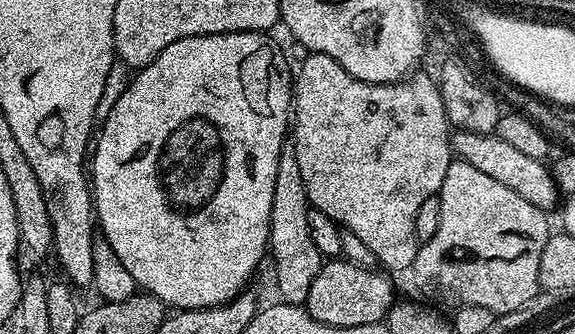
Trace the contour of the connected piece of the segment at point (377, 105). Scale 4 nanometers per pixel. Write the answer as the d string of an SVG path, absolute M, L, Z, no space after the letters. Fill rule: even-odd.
M309 53L306 59L298 64L298 71L300 72L297 75L295 72L294 75L294 126L290 131L290 139L296 148L298 169L302 169L302 185L306 185L309 204L315 210L326 213L326 217L330 217L341 228L347 228L350 233L354 233L374 253L377 264L383 265L389 272L407 272L412 266L418 246L414 233L414 217L418 217L418 205L422 205L426 197L440 194L442 181L446 178L446 169L454 162L450 124L446 117L446 109L442 105L437 80L433 76L431 79L428 75L416 73L398 83L367 83L346 73L346 69L338 65L338 61L315 53Z

